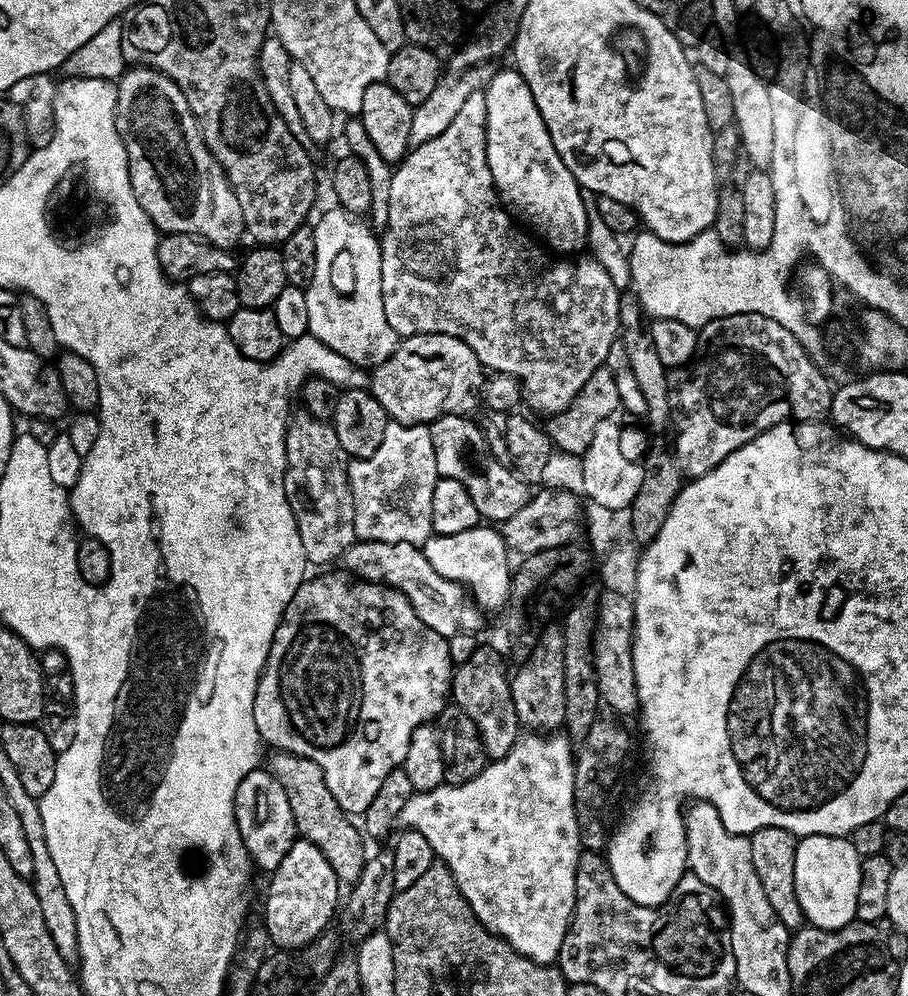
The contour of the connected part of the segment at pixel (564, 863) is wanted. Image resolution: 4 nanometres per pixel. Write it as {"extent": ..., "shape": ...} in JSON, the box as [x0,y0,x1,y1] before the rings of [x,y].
{"extent":[396,734,582,964],"shape":[[[524,734],[516,745],[500,760],[485,763],[477,776],[472,776],[465,784],[448,784],[439,788],[431,788],[428,793],[413,791],[410,802],[402,806],[402,814],[398,814],[396,828],[420,832],[426,842],[430,842],[432,855],[441,864],[445,864],[458,886],[458,890],[466,898],[466,902],[474,910],[474,914],[496,936],[500,936],[518,954],[530,958],[539,964],[552,964],[559,961],[562,942],[566,938],[568,928],[572,924],[572,911],[576,905],[576,867],[582,851],[580,827],[576,821],[576,803],[574,802],[574,744],[564,734]]]}

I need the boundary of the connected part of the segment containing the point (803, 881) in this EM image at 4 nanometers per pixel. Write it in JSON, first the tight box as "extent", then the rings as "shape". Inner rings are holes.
{"extent":[794,836,861,930],"shape":[[[802,836],[797,839],[794,890],[805,921],[811,927],[838,930],[856,920],[861,859],[851,839],[842,836]]]}

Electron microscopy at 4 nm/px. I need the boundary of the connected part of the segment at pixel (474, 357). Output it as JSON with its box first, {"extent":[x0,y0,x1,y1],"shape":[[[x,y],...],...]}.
{"extent":[370,334,486,424],"shape":[[[418,334],[405,336],[396,349],[384,362],[371,369],[370,391],[374,398],[386,410],[389,421],[397,424],[426,424],[445,411],[450,416],[468,416],[482,404],[482,393],[486,379],[486,369],[481,364],[478,354],[458,338],[450,334]]]}

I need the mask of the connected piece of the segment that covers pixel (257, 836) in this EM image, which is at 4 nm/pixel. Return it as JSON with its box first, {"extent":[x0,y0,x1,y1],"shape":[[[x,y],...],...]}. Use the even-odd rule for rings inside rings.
{"extent":[236,770,298,874],"shape":[[[257,770],[246,774],[236,791],[236,821],[242,834],[242,842],[253,865],[264,874],[271,874],[278,862],[286,858],[292,843],[298,838],[294,814],[291,813],[290,799],[286,791],[268,770]]]}

